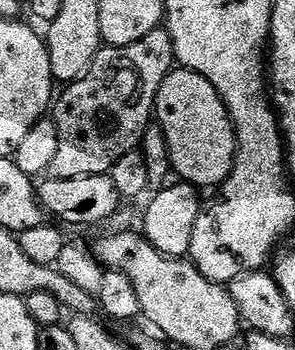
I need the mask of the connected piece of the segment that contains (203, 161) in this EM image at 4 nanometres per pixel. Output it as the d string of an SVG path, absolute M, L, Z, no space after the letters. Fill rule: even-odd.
M184 68L170 70L157 93L155 122L163 128L167 136L169 161L178 179L191 182L198 188L204 186L217 188L229 179L237 151L237 137L233 131L233 121L229 119L229 113L219 92L215 92L215 88L207 79Z

